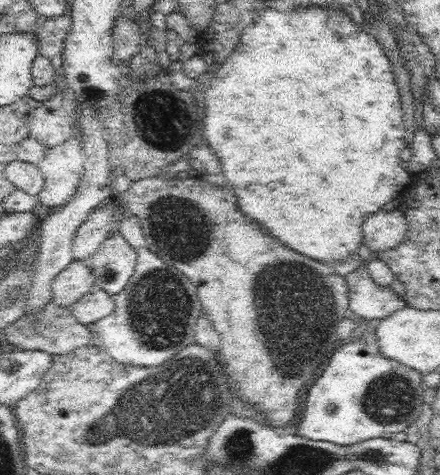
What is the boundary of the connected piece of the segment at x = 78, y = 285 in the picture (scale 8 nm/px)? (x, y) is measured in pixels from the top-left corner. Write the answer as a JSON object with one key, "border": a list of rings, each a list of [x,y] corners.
{"border":[[[74,258],[51,283],[52,300],[58,305],[70,307],[77,299],[95,289],[96,278],[88,260]]]}

